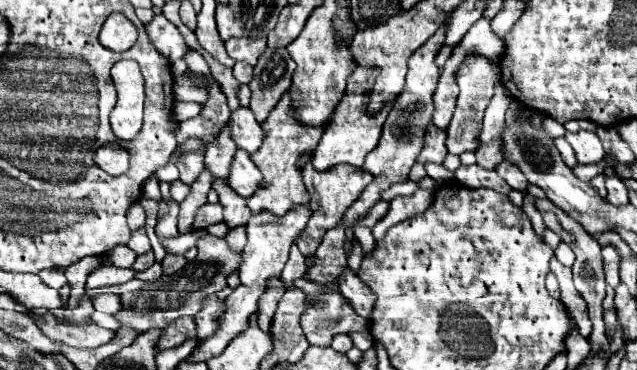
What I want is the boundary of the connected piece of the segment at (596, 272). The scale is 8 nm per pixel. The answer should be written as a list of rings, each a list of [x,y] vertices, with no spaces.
[[[548,198],[544,200],[536,200],[534,202],[536,210],[542,214],[544,218],[544,224],[546,228],[550,228],[552,232],[556,232],[562,242],[566,242],[574,254],[576,254],[576,262],[572,266],[572,272],[574,272],[574,286],[576,290],[582,294],[582,298],[588,302],[588,316],[592,320],[592,334],[588,338],[592,350],[606,350],[608,352],[608,338],[606,338],[606,332],[604,332],[604,322],[602,322],[602,300],[604,300],[604,288],[606,288],[606,282],[604,282],[604,270],[602,270],[602,258],[600,258],[600,244],[574,220],[574,218],[568,218],[568,214],[562,214],[562,210],[558,206],[554,206]]]

